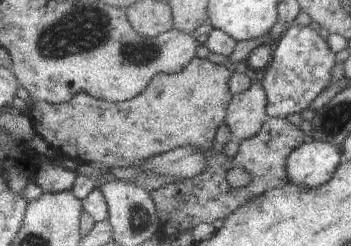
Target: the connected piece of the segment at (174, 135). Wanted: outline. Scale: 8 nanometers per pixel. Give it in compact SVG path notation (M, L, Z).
M197 57L183 72L155 76L151 86L147 86L143 94L139 94L129 102L121 102L121 104L105 102L105 100L97 100L91 94L81 92L68 103L34 102L30 119L43 139L79 164L95 162L103 165L104 169L127 168L127 166L137 168L143 160L161 156L179 147L191 145L204 152L212 149L215 134L221 124L226 124L227 111L235 96L230 89L233 75L234 73L227 66Z

